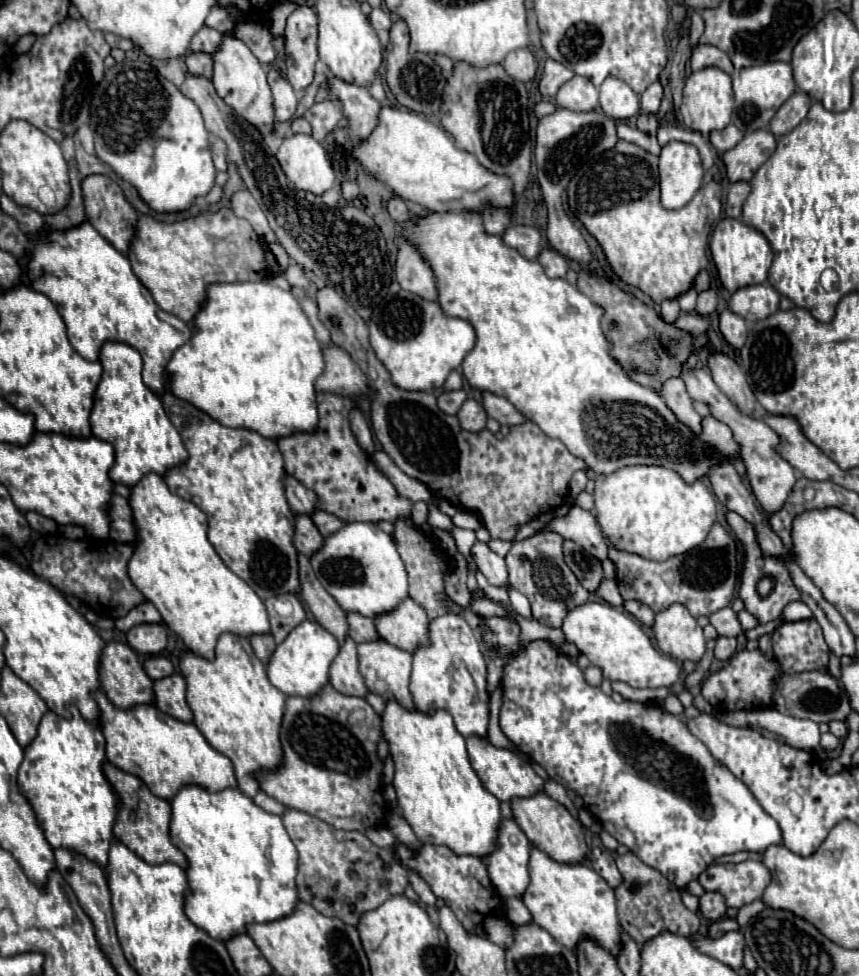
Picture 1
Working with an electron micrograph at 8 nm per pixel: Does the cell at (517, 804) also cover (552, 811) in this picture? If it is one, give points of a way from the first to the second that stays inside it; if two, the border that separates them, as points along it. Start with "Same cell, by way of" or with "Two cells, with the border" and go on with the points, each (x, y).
Same cell, by way of (552, 813)

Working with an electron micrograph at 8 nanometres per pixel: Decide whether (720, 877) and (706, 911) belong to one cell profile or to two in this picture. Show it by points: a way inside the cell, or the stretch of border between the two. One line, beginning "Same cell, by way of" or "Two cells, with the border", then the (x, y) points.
Two cells, with the border (706, 891), (720, 892), (725, 897), (726, 905), (728, 907)

